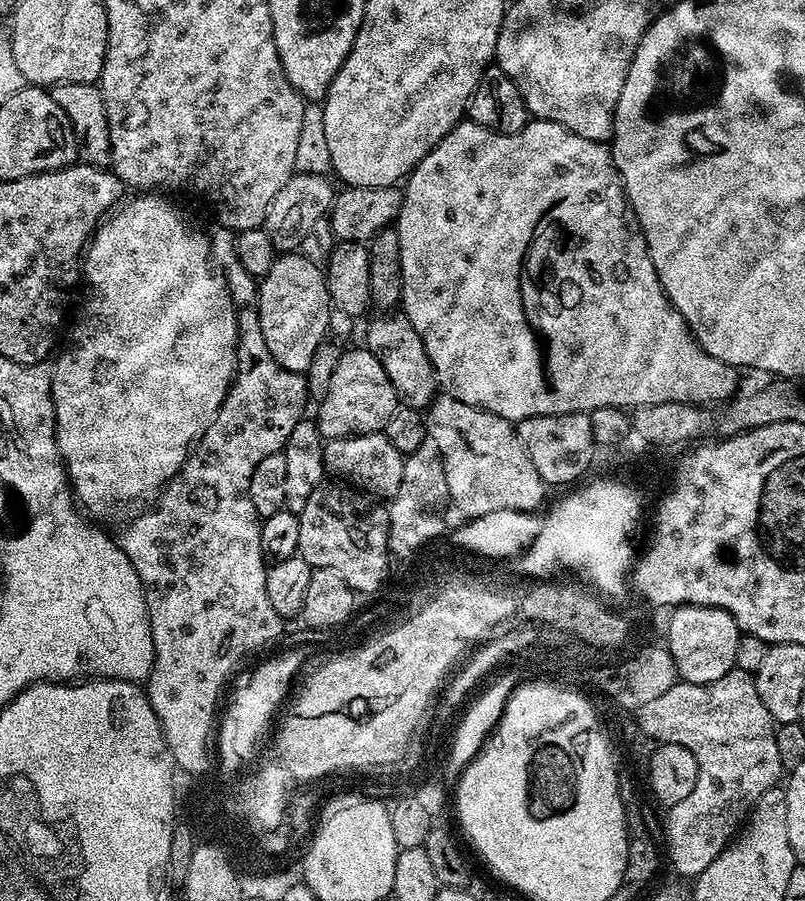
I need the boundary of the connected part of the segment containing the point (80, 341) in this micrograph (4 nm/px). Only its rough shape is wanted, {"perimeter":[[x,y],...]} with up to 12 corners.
{"perimeter":[[125,199],[55,357],[79,507],[155,501],[240,327],[208,236]]}

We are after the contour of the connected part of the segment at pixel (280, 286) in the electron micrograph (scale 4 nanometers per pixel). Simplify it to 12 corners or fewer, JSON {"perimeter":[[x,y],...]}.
{"perimeter":[[277,255],[256,309],[274,362],[304,374],[334,309],[322,268]]}

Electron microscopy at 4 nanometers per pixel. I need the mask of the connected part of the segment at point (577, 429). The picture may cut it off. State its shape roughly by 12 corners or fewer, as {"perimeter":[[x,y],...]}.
{"perimeter":[[587,412],[531,416],[516,433],[545,485],[568,484],[597,447]]}

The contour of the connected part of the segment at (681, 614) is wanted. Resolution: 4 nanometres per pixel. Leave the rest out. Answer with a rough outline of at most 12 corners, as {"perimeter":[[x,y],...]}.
{"perimeter":[[677,608],[666,635],[677,677],[718,682],[741,635],[726,610]]}

